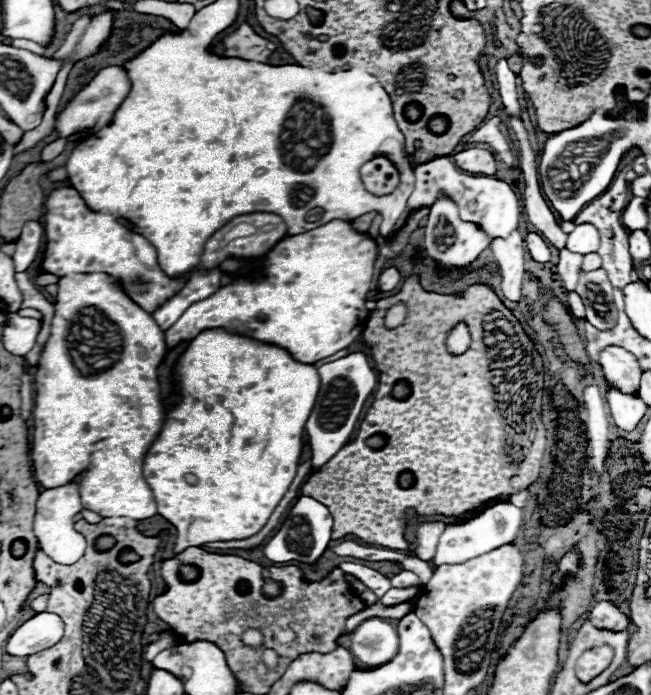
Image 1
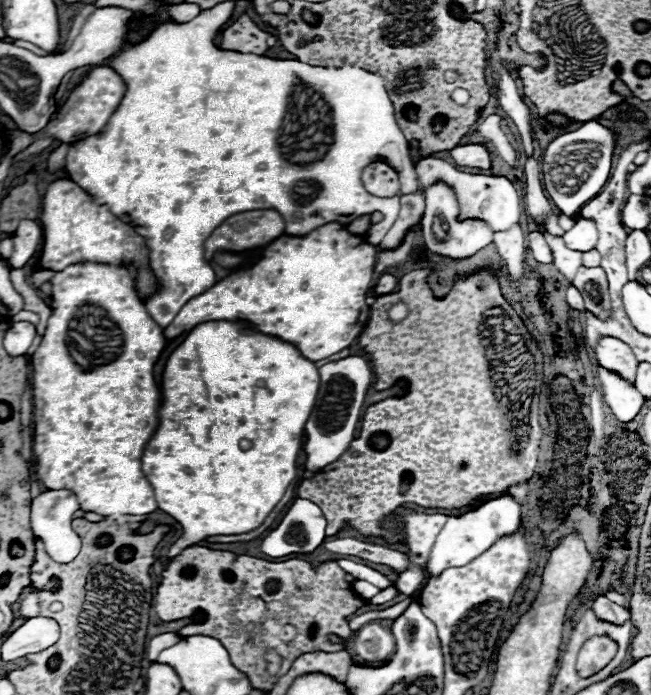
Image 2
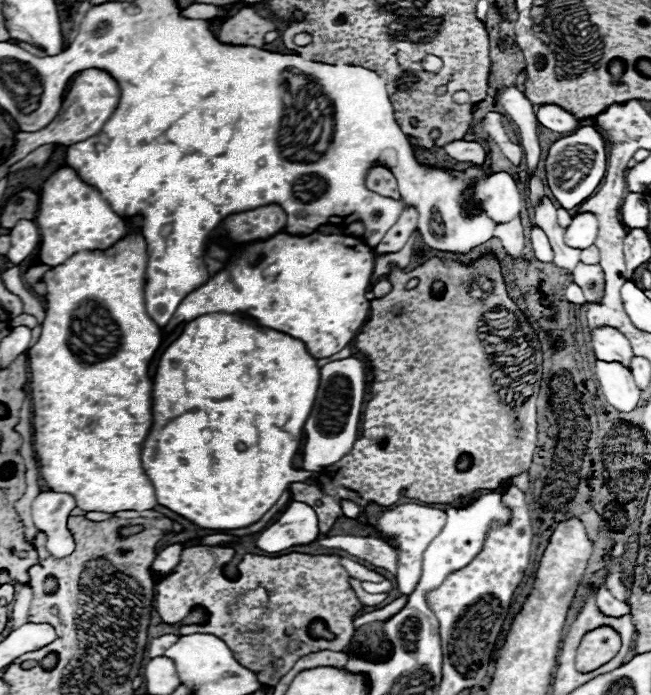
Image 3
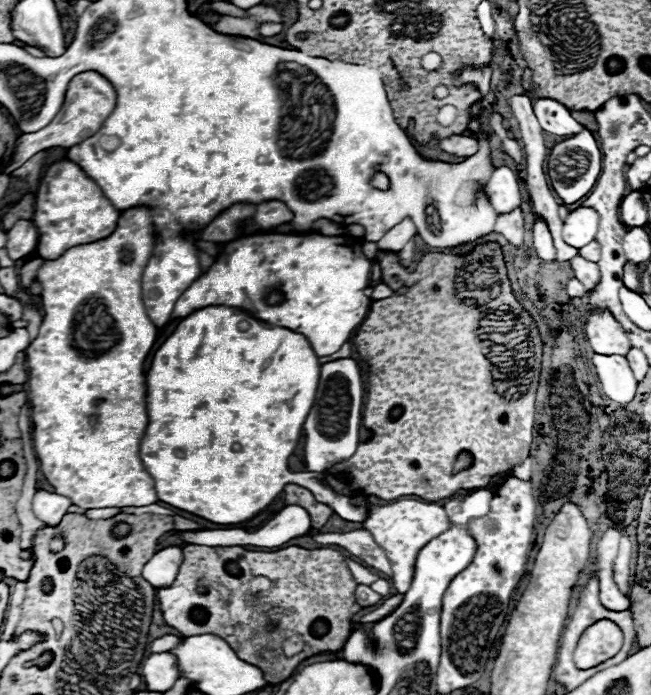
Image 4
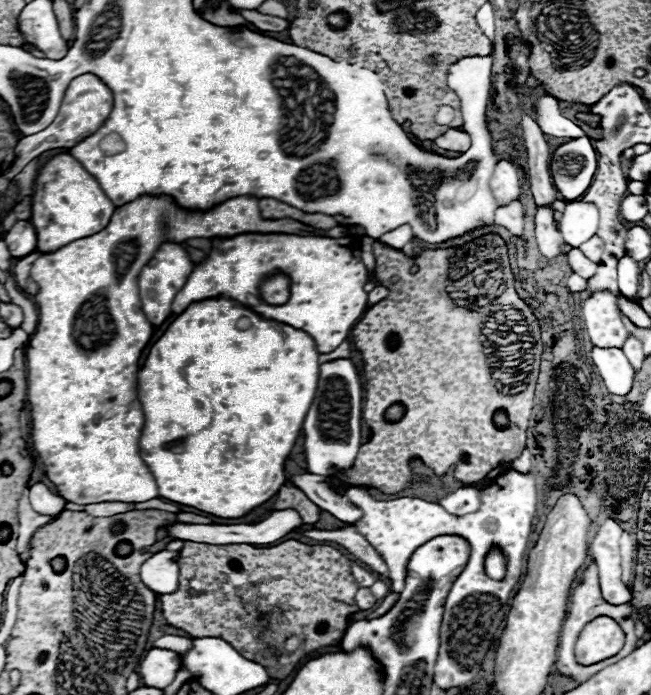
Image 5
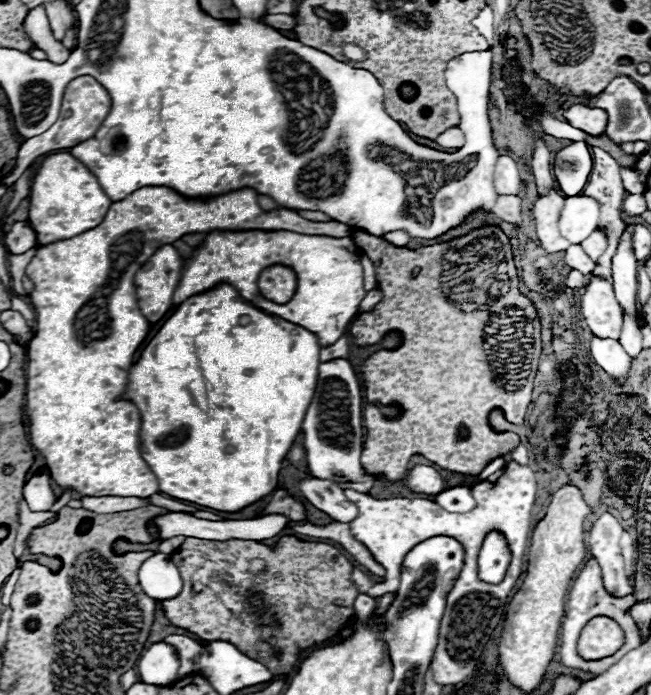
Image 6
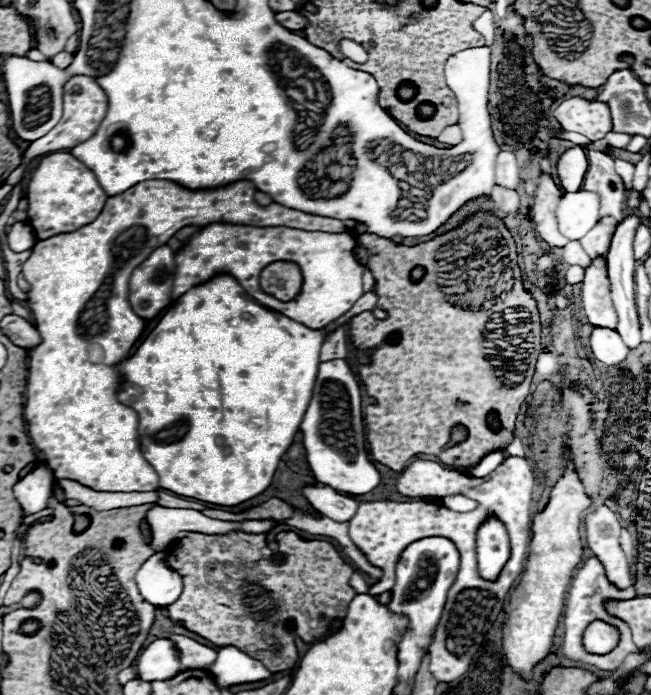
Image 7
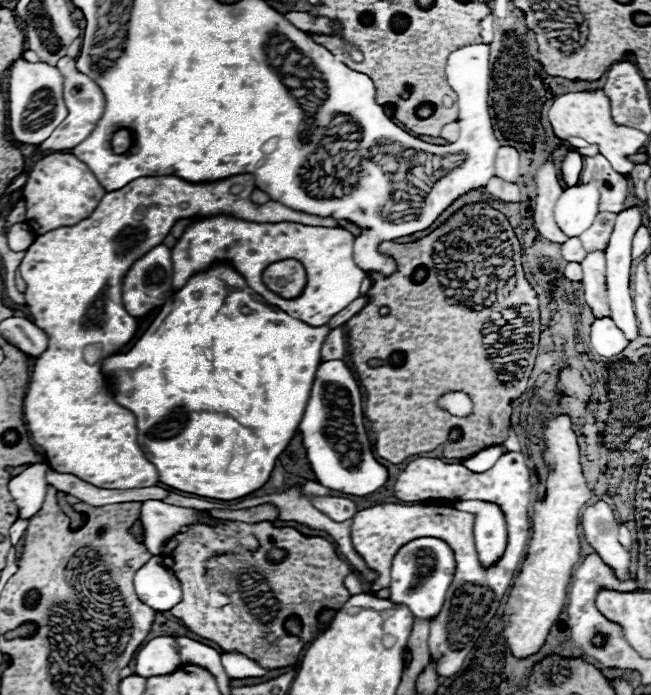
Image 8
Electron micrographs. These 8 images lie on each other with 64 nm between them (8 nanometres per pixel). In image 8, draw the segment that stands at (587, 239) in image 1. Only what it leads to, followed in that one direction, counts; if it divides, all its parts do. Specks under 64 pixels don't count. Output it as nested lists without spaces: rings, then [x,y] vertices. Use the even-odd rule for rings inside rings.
[[[592,182],[566,188],[554,208],[554,218],[560,230],[568,238],[580,236],[584,230],[588,230],[598,214],[598,200],[600,192]]]

